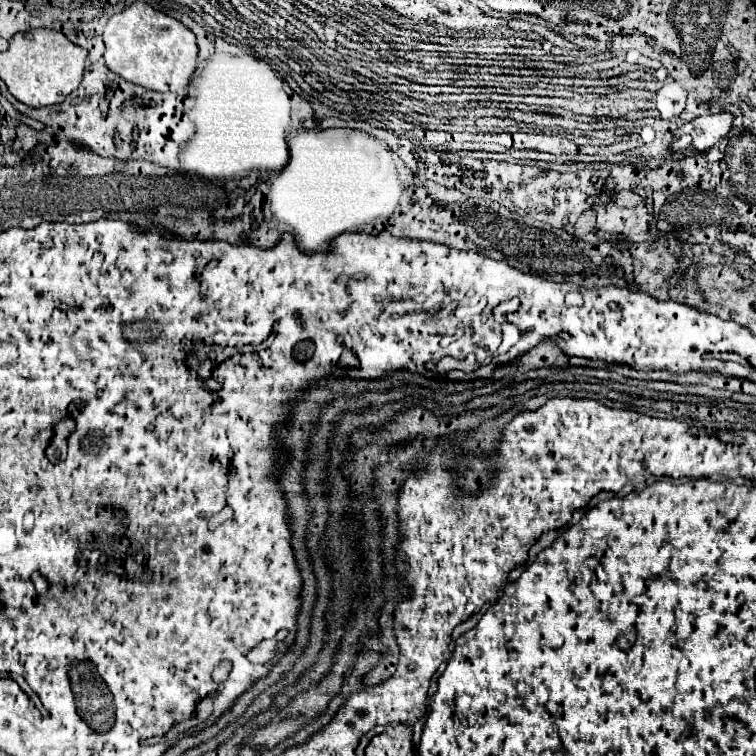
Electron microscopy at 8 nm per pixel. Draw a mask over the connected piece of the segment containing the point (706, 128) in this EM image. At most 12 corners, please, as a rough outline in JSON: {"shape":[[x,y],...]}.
{"shape":[[729,111],[689,123],[691,147],[711,149],[733,127]]}

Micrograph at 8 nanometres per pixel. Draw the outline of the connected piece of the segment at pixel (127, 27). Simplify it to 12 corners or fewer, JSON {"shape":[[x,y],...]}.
{"shape":[[135,1],[103,29],[105,65],[153,91],[187,87],[195,33]]}

